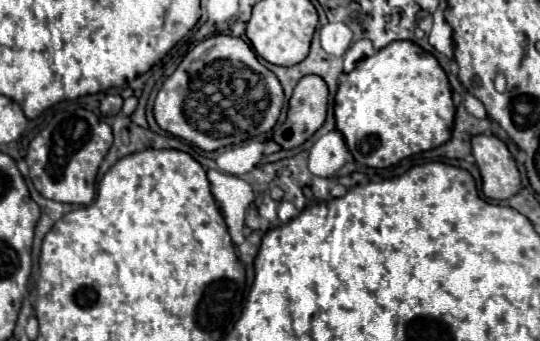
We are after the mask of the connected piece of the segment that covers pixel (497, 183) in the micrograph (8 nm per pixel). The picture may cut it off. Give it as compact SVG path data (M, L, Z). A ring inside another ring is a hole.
M478 134L472 138L472 154L482 172L482 190L488 198L506 200L520 192L520 172L502 140L496 136Z

